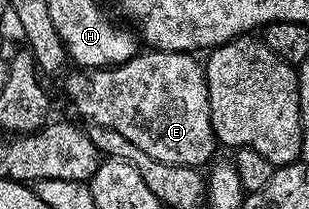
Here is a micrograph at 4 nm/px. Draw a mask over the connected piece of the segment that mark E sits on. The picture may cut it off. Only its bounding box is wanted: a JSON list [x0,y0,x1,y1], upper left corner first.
[67,49,217,169]

